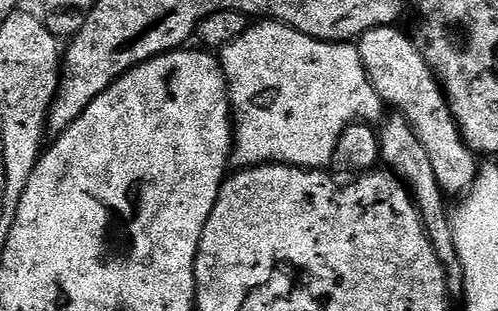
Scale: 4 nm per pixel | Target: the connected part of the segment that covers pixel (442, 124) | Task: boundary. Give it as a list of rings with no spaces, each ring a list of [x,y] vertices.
[[[392,25],[375,27],[356,42],[367,79],[381,96],[382,102],[388,108],[389,105],[393,108],[390,110],[405,117],[409,126],[417,133],[419,143],[423,143],[423,148],[427,151],[427,159],[431,159],[431,171],[435,173],[442,193],[464,195],[473,188],[473,181],[477,178],[478,158],[462,141],[449,110],[449,102],[446,101],[437,78],[421,58],[414,42],[410,38],[408,41],[399,30],[400,28]]]

